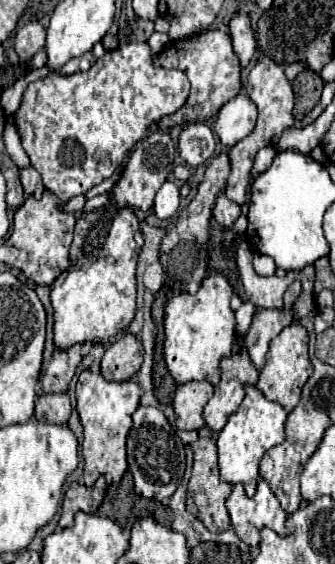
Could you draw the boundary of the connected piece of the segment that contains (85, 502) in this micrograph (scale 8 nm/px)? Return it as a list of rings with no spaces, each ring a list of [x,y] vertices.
[[[70,483],[70,487],[64,493],[62,501],[62,517],[60,517],[60,527],[70,527],[74,523],[74,513],[76,511],[86,511],[94,513],[102,504],[106,489],[80,485],[80,483]]]

